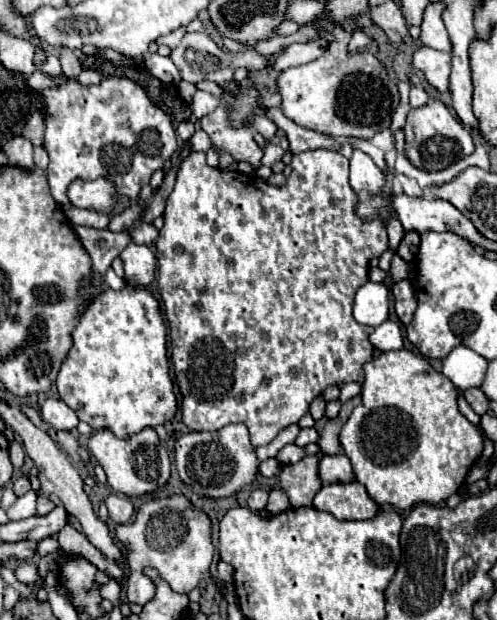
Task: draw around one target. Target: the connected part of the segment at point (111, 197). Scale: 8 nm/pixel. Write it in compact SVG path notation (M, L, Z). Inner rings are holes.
M97 178L97 180L75 180L71 182L67 196L71 200L73 206L79 208L87 208L87 210L95 210L95 212L103 212L107 216L115 216L113 214L113 206L117 202L117 190L115 184L107 178Z

